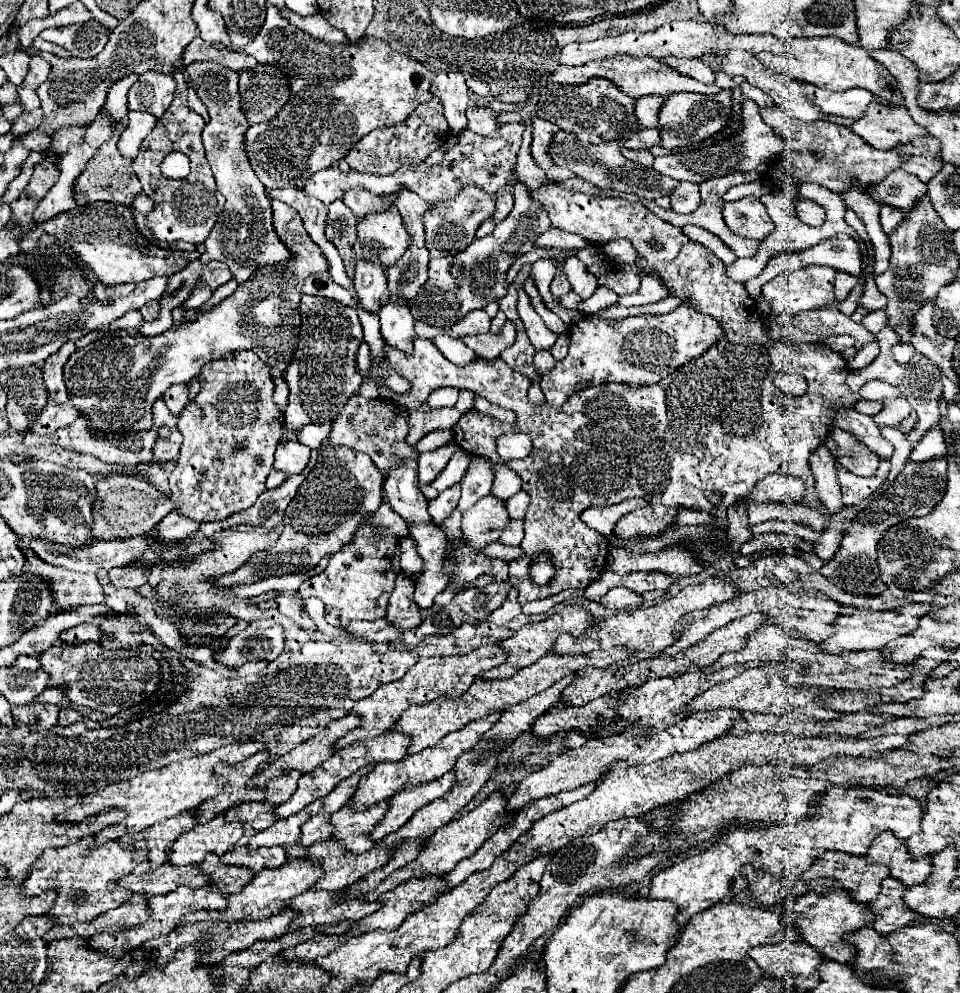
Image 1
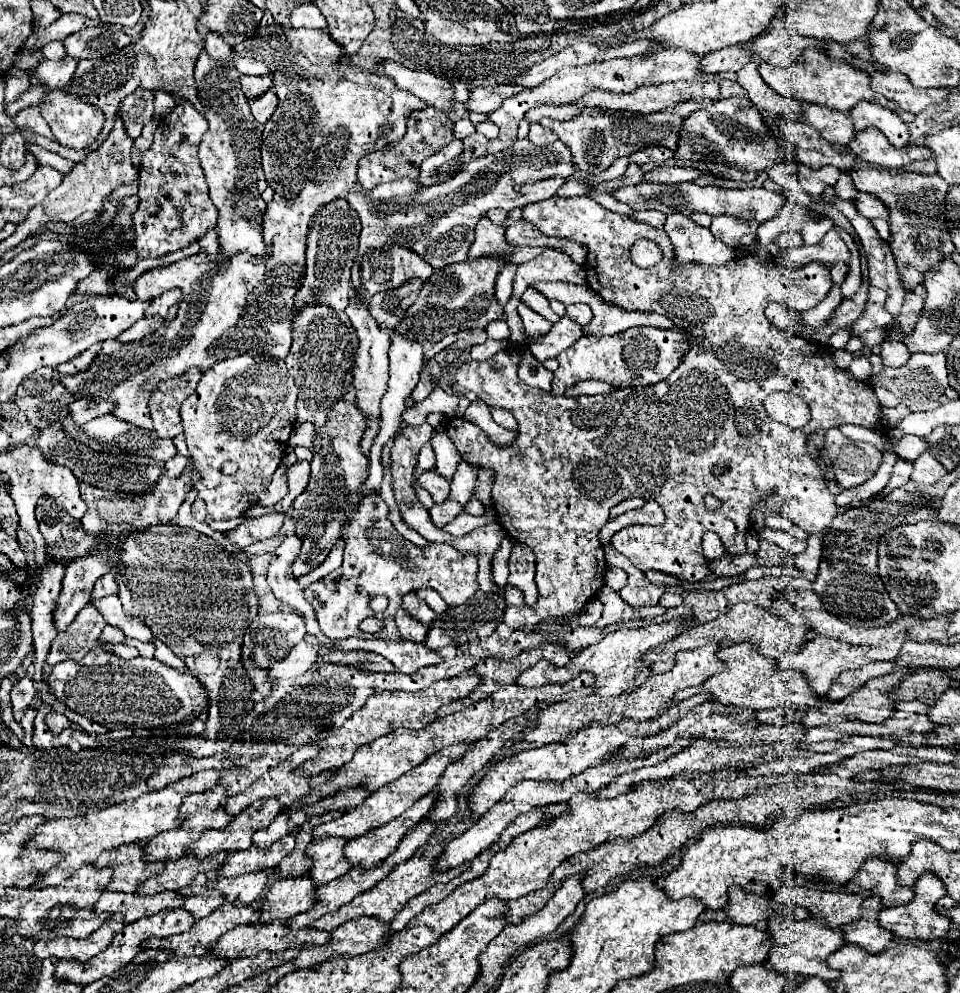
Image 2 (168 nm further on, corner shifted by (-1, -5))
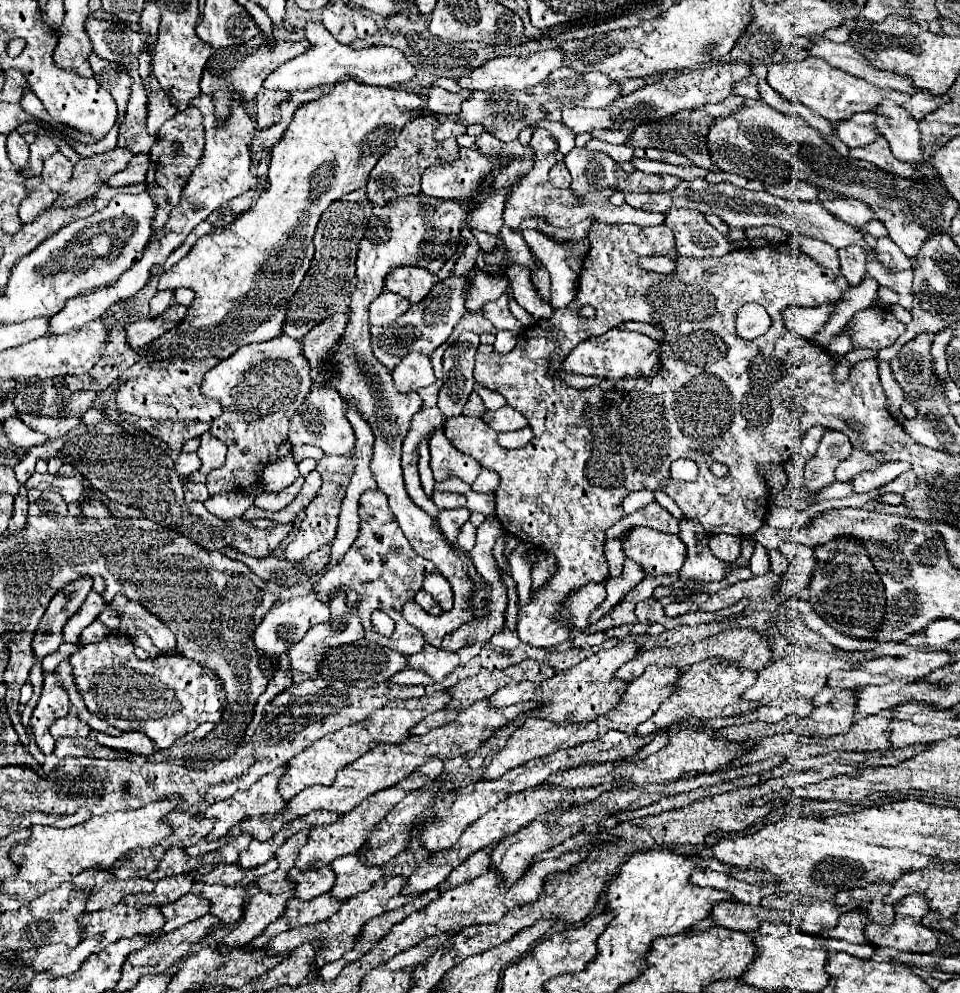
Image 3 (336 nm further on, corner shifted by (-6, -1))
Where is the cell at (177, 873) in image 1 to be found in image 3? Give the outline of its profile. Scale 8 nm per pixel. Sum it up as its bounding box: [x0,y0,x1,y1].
[78,902,166,952]

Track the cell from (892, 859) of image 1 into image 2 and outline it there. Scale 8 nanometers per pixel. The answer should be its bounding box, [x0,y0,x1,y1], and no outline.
[855,858,913,908]

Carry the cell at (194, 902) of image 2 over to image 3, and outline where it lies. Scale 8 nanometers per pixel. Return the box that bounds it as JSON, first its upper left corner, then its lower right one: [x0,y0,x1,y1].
[162,890,210,932]

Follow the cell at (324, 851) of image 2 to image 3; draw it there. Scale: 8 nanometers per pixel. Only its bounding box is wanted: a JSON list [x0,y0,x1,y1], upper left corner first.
[290,866,334,900]

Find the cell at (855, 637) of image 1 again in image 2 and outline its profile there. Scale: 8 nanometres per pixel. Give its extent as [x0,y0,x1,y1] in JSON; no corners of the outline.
[777,634,907,696]

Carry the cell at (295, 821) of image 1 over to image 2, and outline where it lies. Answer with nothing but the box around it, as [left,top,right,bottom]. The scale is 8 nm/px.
[219,836,295,878]

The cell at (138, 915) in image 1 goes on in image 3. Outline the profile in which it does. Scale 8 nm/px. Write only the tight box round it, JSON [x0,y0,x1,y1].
[22,938,98,976]

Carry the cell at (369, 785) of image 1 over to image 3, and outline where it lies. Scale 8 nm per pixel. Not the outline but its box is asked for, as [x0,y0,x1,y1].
[296,760,444,870]

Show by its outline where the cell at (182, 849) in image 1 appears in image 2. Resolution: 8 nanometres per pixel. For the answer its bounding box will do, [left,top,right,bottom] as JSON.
[135,858,217,896]

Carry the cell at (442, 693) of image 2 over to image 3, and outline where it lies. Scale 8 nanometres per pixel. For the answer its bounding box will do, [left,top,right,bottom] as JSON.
[280,690,450,800]

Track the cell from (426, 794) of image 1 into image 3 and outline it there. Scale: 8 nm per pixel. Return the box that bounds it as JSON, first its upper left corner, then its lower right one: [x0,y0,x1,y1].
[330,854,384,898]

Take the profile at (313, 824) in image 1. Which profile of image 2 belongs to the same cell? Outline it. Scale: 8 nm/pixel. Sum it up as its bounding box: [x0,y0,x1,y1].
[275,850,309,878]

